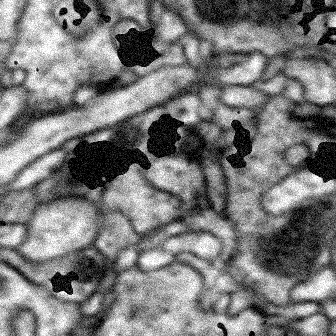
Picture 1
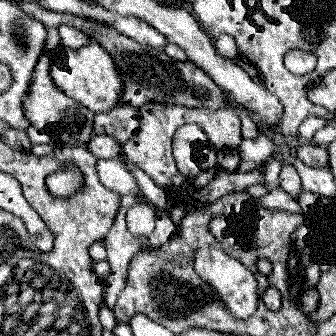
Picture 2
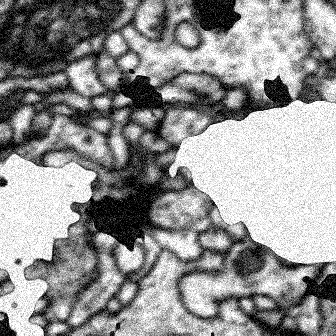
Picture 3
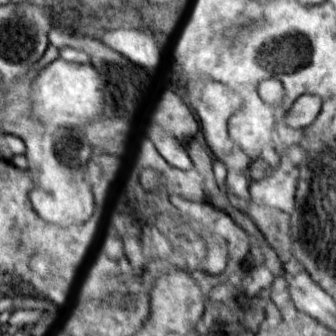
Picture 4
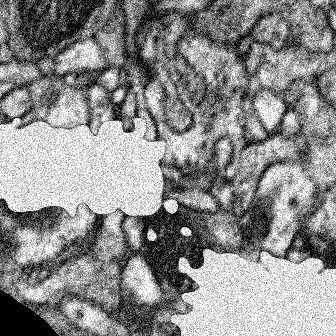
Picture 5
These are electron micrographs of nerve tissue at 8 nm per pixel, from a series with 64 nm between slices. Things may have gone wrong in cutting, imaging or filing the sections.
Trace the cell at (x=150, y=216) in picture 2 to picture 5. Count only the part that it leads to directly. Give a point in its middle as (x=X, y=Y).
(x=270, y=105)

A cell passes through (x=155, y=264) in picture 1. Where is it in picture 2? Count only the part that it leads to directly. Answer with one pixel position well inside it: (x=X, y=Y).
(x=114, y=172)

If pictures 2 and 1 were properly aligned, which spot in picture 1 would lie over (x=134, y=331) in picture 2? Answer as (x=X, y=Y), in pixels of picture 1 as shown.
(x=308, y=299)

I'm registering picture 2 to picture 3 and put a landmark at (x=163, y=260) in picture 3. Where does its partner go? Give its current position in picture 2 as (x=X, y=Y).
(x=118, y=199)

